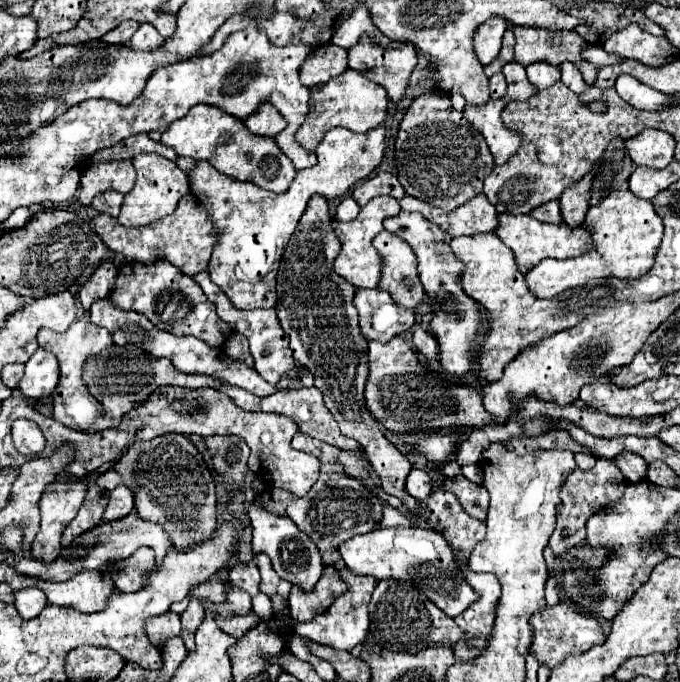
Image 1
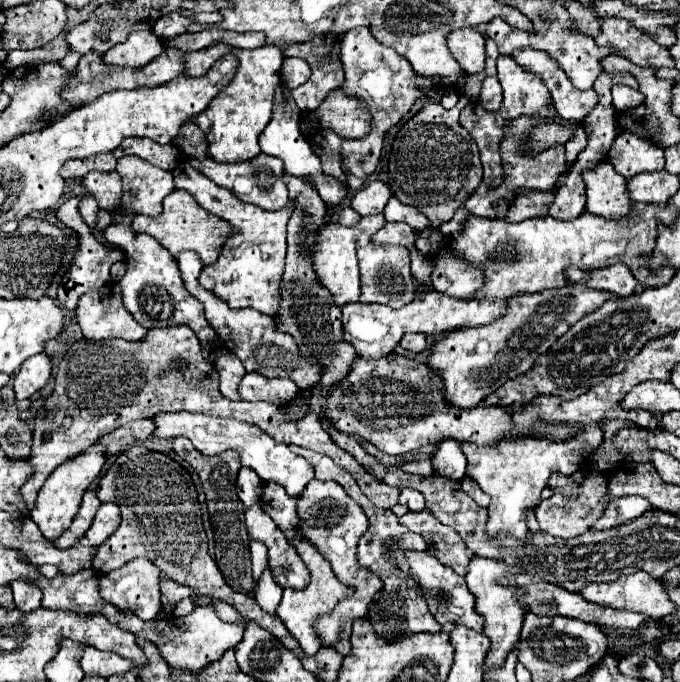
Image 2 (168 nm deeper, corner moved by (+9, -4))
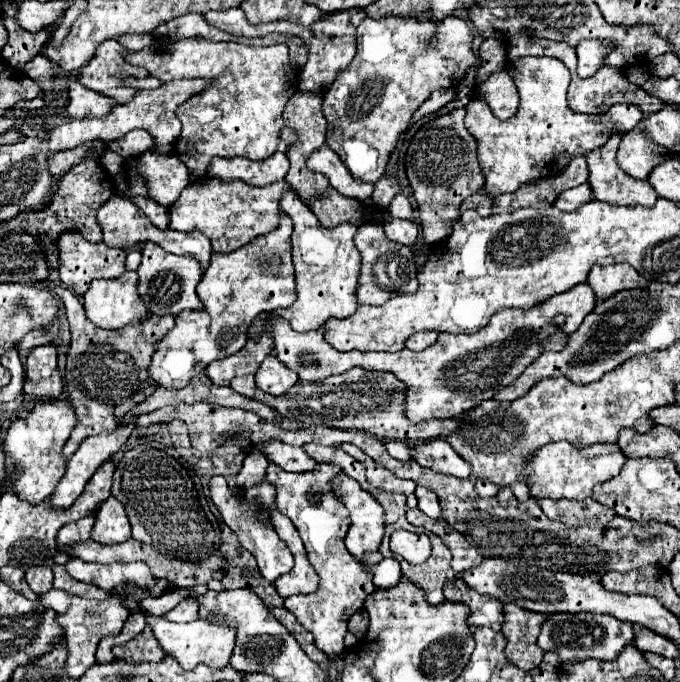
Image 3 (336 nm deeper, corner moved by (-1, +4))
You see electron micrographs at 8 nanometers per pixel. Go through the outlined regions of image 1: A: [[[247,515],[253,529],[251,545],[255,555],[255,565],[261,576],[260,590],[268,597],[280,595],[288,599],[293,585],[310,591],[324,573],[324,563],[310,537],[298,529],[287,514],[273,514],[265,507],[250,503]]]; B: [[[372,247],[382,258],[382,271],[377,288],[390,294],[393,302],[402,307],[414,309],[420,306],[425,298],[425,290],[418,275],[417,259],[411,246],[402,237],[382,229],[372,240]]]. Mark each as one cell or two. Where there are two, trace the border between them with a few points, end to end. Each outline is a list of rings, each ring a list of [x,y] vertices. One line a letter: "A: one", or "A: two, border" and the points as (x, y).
A: two, border (255, 555), (258, 552), (263, 552), (269, 558), (273, 569), (292, 585)
B: one

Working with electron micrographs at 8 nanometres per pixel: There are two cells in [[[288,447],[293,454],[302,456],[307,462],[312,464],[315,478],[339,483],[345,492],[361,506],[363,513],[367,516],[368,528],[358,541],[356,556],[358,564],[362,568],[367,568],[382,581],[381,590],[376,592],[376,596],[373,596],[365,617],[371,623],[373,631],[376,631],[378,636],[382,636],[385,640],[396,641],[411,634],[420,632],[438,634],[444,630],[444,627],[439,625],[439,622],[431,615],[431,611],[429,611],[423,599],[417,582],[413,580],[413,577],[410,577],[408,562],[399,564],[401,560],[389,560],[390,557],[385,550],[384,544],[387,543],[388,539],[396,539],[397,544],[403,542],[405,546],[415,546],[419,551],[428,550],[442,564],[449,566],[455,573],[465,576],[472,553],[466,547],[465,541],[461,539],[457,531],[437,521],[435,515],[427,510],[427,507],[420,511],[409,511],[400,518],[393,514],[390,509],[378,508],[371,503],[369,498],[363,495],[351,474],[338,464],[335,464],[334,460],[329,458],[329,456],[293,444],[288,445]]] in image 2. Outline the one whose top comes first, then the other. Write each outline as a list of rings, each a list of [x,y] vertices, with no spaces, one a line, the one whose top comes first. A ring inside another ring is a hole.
[[[293,444],[288,445],[288,447],[293,454],[302,456],[307,462],[312,464],[315,478],[322,481],[330,480],[339,483],[345,492],[361,506],[363,513],[367,516],[368,528],[358,541],[356,556],[358,564],[360,564],[362,568],[367,568],[382,581],[381,590],[376,592],[376,596],[373,596],[365,617],[365,619],[371,623],[373,631],[376,631],[378,636],[382,636],[385,640],[396,641],[411,634],[420,632],[438,634],[444,630],[444,627],[439,625],[439,622],[431,615],[431,611],[429,611],[423,599],[417,582],[413,580],[413,577],[410,577],[408,562],[399,564],[401,560],[389,560],[389,554],[384,547],[388,539],[396,539],[397,544],[403,542],[405,546],[415,546],[417,550],[425,551],[427,550],[427,544],[425,540],[423,540],[423,537],[418,536],[418,534],[414,532],[410,532],[409,528],[401,524],[399,516],[393,514],[390,509],[374,506],[371,500],[363,495],[363,492],[361,492],[359,485],[354,478],[351,477],[351,474],[346,472],[346,470],[338,464],[335,464],[334,460],[329,458],[329,456]]]
[[[427,507],[420,511],[407,512],[400,517],[400,521],[410,532],[423,537],[432,556],[449,566],[455,573],[465,576],[472,553],[454,528],[437,521]]]

